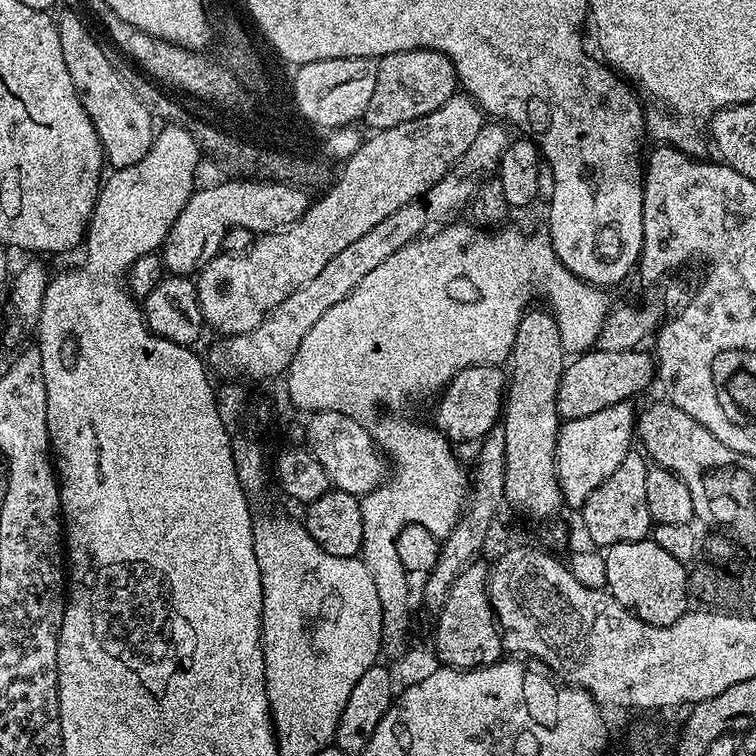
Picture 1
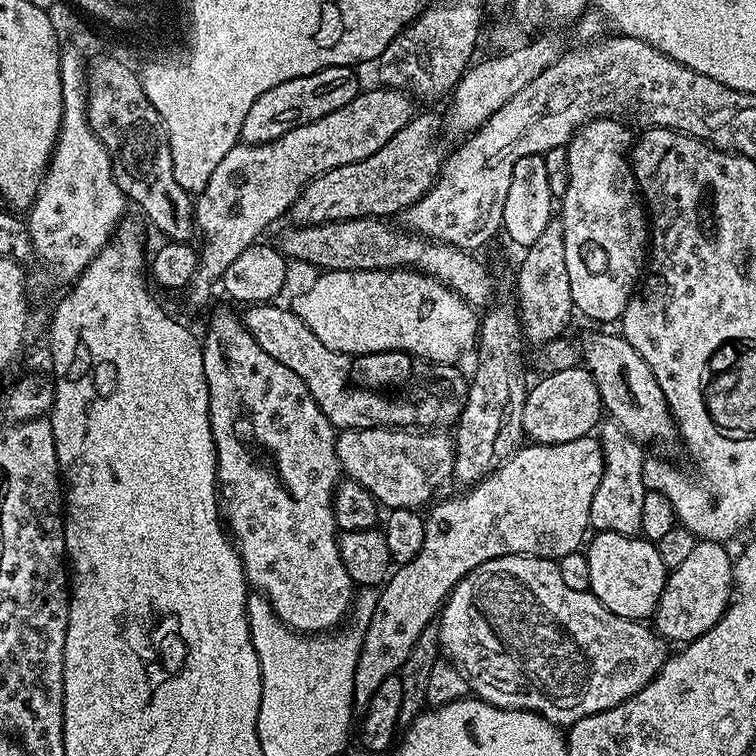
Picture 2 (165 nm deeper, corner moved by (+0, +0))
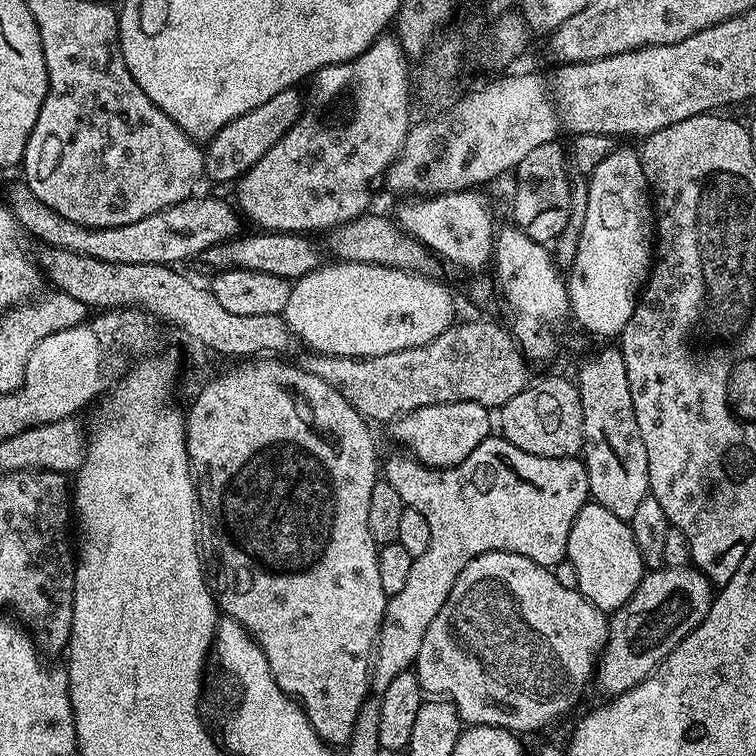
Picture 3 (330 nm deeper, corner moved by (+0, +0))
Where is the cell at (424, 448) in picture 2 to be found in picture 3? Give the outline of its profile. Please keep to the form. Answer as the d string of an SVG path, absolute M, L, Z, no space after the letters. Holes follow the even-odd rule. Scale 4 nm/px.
M454 402L453 404L435 404L420 408L417 412L411 412L400 417L391 425L392 436L397 440L397 445L403 446L416 459L431 468L452 468L458 462L462 462L479 444L490 435L494 428L494 420L490 417L489 409L482 407L478 402Z

